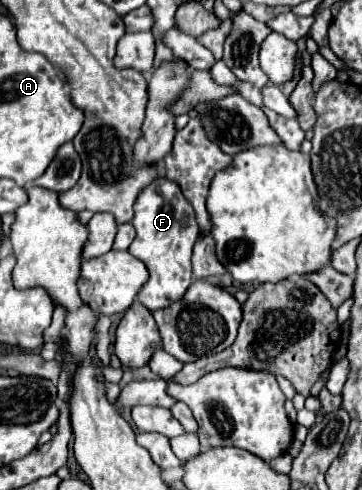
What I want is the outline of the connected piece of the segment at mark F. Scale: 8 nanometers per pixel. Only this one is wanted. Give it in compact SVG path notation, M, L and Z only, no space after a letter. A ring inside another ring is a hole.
M165 177L153 179L135 201L133 227L137 231L129 253L141 259L149 271L149 281L139 291L139 301L149 309L161 309L181 299L191 285L191 251L199 237L199 225L191 203L185 199L177 183Z

